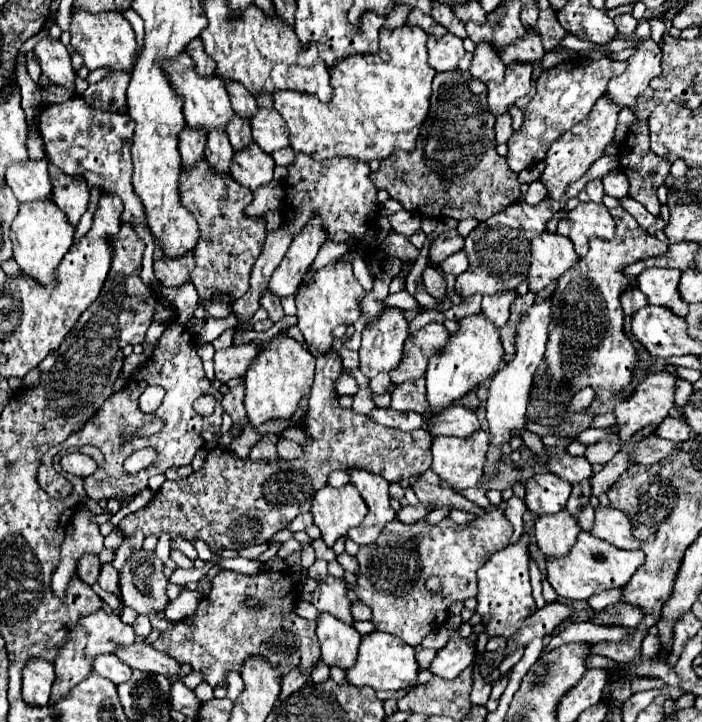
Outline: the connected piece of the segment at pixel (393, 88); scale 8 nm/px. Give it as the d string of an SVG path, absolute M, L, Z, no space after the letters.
M383 27L375 55L351 55L333 65L329 73L333 87L329 103L321 103L313 93L273 93L273 109L289 127L293 151L301 151L315 161L333 157L381 161L395 147L405 151L415 147L419 127L429 111L431 81L435 77L435 69L427 63L427 33L421 27Z

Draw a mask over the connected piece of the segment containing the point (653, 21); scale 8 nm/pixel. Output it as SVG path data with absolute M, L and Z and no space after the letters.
M649 17L647 19L651 25L651 39L655 39L657 43L663 43L663 33L665 33L665 25L659 17Z

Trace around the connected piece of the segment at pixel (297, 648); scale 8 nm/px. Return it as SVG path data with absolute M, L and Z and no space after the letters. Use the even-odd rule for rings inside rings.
M221 571L213 579L211 593L199 601L197 613L173 623L173 629L163 631L153 647L195 671L199 669L199 655L211 653L215 665L203 673L203 679L211 687L221 685L227 679L227 671L237 671L251 655L263 655L273 667L281 669L309 669L319 659L315 621L305 621L295 615L295 595L297 583L283 573L261 571L259 575L241 575ZM247 599L255 599L259 603L257 609L247 609Z

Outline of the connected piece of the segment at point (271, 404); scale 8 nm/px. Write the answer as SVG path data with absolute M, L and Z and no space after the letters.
M283 333L281 337L265 343L245 373L245 409L249 423L257 427L273 417L289 419L299 409L299 401L311 393L313 377L315 357L311 351L307 351L307 347L291 337L285 337Z

